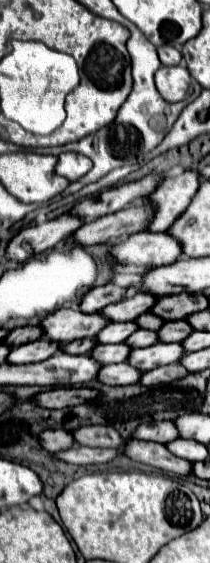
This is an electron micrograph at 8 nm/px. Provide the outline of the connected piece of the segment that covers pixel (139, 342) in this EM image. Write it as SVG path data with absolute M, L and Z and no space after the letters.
M136 330L126 340L126 344L130 344L132 348L146 348L146 346L152 346L156 342L158 342L158 332L152 332L152 330Z

